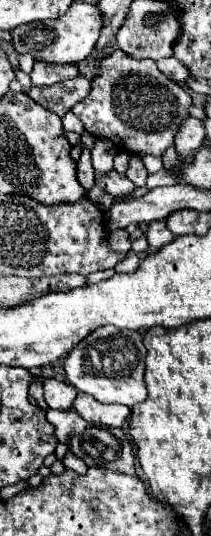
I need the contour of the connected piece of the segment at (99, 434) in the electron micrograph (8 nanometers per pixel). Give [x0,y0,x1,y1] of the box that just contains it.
[46,409,138,475]

